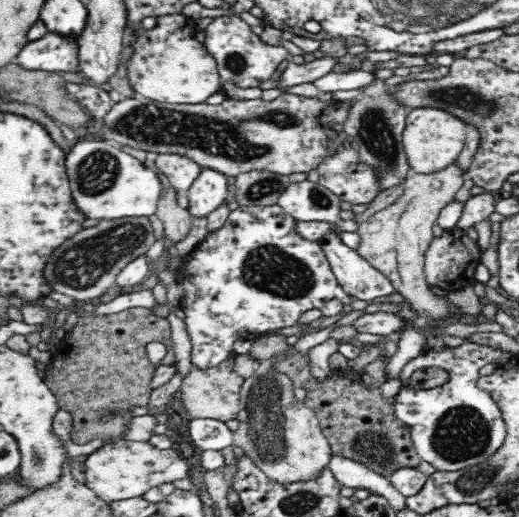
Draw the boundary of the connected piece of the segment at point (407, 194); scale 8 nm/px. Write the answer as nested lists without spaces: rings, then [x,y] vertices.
[[[458,162],[429,173],[409,173],[403,181],[403,193],[392,205],[374,213],[357,230],[361,242],[357,252],[394,285],[399,298],[408,301],[419,314],[410,324],[421,331],[436,327],[436,321],[453,317],[454,309],[447,299],[428,290],[424,276],[424,252],[434,239],[432,233],[440,211],[454,201],[454,195],[464,187],[464,170]]]

